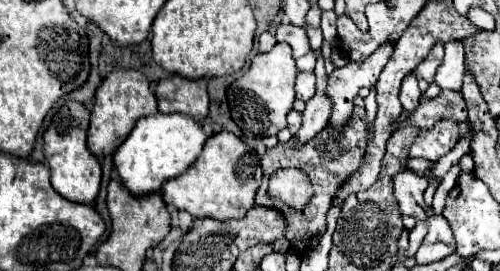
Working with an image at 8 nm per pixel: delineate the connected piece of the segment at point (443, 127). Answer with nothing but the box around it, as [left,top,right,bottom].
[410,119,460,161]

